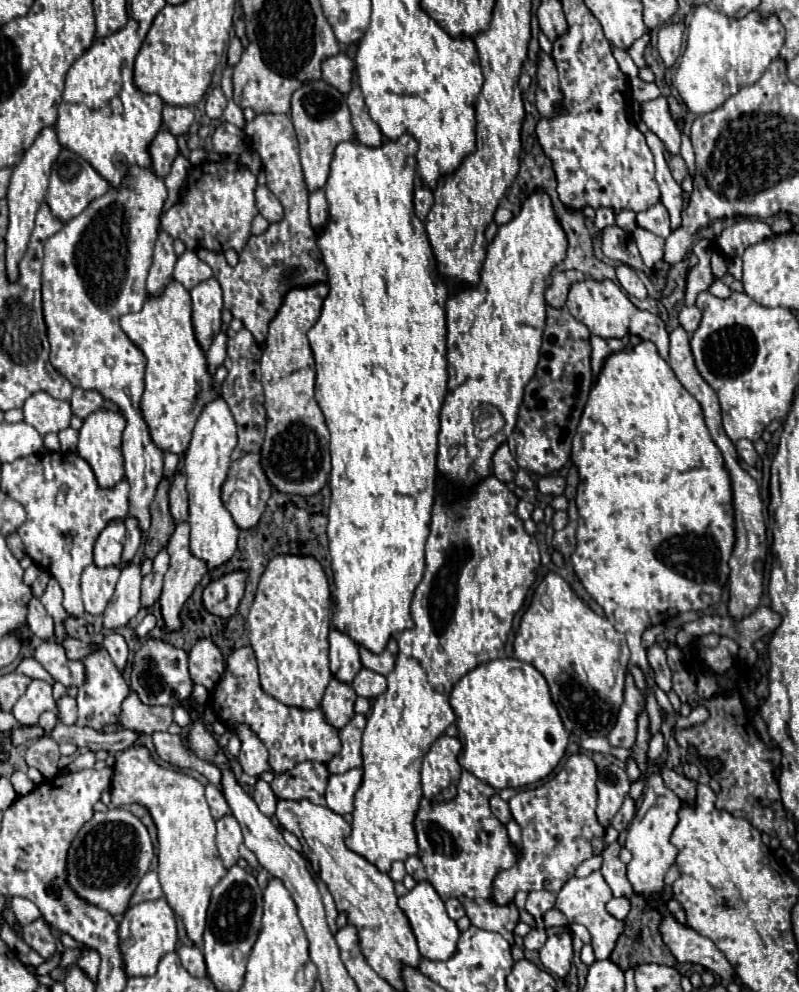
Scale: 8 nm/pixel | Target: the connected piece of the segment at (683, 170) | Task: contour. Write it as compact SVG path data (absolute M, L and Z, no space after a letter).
M675 155L675 157L669 159L669 169L671 169L671 173L673 173L673 177L675 177L677 183L681 183L683 177L687 175L687 165L685 165L685 161L683 161L681 155Z

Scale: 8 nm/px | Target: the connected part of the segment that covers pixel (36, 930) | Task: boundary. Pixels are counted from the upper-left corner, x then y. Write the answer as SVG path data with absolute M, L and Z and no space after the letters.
M43 917L23 927L23 941L35 949L43 959L49 959L57 949L57 937L49 931Z

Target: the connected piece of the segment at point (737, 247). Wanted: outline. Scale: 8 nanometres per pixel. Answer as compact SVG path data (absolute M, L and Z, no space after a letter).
M747 218L745 221L739 221L727 229L715 239L717 249L725 259L731 259L735 255L743 255L747 247L763 241L765 237L771 235L771 229L767 223L757 219Z

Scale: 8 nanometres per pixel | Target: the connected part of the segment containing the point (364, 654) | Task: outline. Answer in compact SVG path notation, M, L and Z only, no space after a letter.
M359 645L359 655L361 655L361 663L367 669L381 673L381 675L387 675L395 665L395 653L389 647L385 647L381 653L371 653L369 649Z

